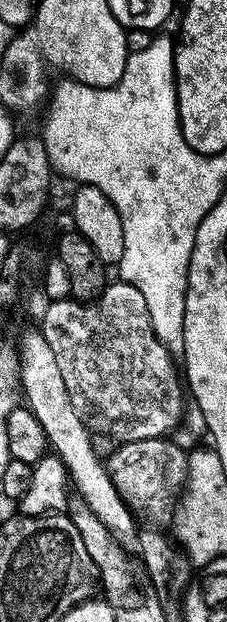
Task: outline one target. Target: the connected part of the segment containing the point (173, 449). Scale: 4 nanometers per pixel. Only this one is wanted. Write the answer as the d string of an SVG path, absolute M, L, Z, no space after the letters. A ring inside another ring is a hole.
M159 436L145 440L126 440L112 457L107 457L106 467L114 490L122 498L124 505L132 515L144 520L148 526L171 525L176 515L176 505L180 502L180 493L184 491L184 482L188 479L188 452L177 441Z

